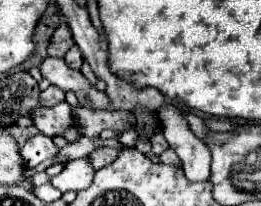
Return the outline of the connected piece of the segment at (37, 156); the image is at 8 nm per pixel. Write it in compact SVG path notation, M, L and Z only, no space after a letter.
M38 132L36 136L32 136L24 144L24 148L20 150L20 156L22 156L26 168L32 169L34 166L38 166L40 162L44 162L44 160L56 158L58 152L60 152L60 148L52 142L52 138L48 138L42 132Z

